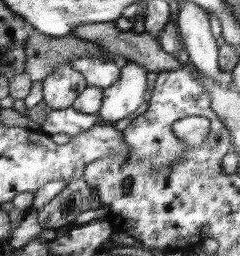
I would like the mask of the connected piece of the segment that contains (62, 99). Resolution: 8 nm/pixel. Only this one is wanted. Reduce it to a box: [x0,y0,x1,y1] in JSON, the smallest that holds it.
[43,62,87,110]

